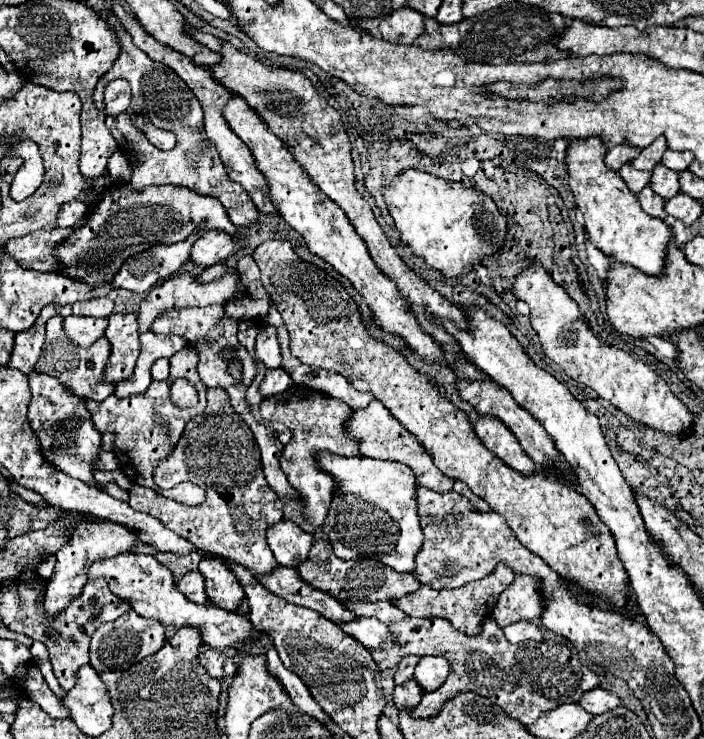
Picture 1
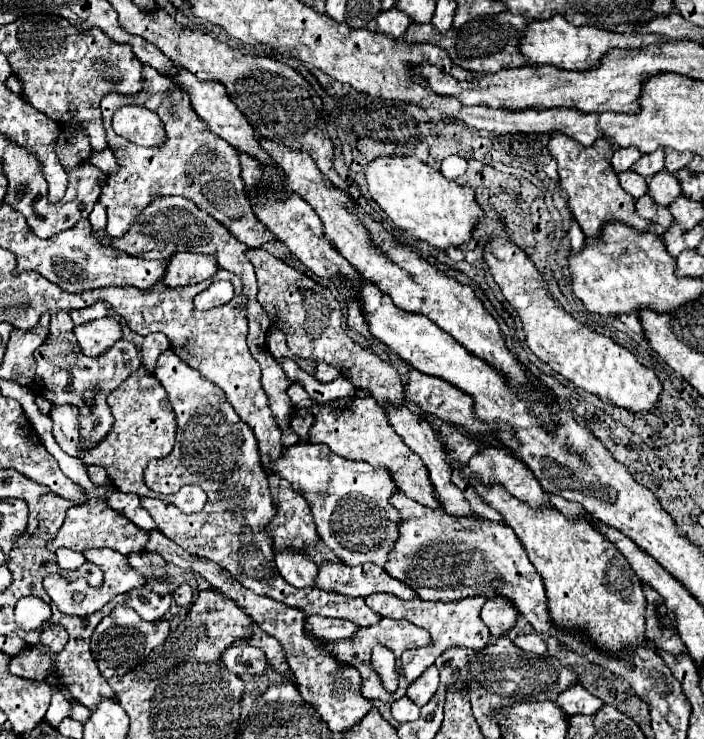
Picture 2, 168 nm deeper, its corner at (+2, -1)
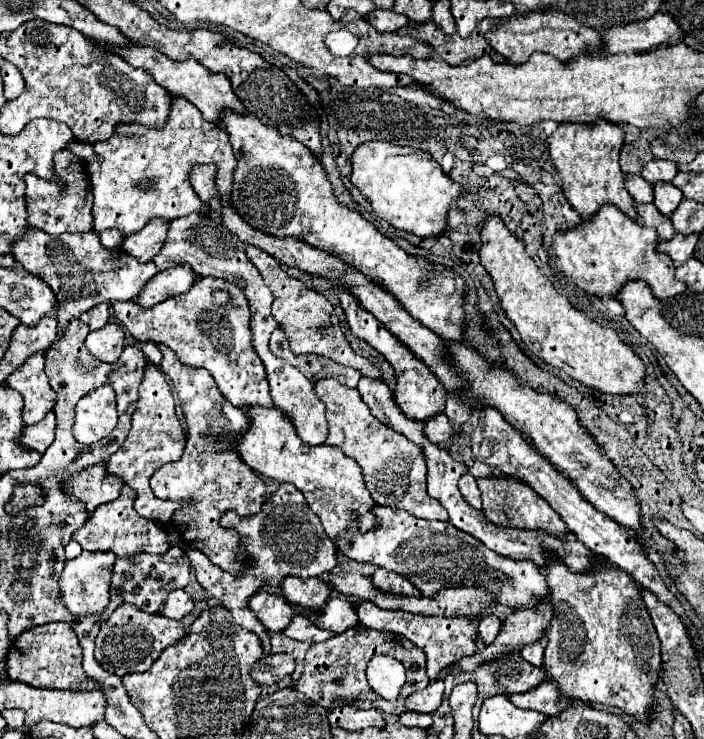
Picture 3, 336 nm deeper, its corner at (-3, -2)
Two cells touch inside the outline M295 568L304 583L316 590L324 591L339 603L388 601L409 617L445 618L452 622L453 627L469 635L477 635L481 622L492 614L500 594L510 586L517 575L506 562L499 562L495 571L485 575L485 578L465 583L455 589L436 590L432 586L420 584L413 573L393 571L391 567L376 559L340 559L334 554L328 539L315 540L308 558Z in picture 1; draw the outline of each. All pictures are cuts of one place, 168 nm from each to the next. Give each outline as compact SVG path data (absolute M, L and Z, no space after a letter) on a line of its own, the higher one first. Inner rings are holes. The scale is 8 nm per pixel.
M318 539L310 548L309 556L295 567L298 570L300 579L304 580L312 588L324 591L331 595L339 603L372 603L398 599L404 595L412 594L421 587L413 573L393 571L384 563L376 559L356 558L352 560L340 559L334 554L332 545L328 539Z
M499 562L496 564L495 571L485 575L485 578L465 583L455 589L436 590L432 586L421 584L417 591L391 600L391 603L399 607L409 617L445 618L452 622L456 629L460 629L469 635L477 635L481 622L492 614L493 607L496 606L500 594L510 586L516 575L506 562Z

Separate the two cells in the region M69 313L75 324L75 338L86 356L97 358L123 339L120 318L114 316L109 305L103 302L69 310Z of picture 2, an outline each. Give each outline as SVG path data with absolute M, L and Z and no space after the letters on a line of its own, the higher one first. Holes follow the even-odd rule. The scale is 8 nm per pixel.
M95 302L86 308L69 310L69 313L75 326L93 322L93 320L98 320L111 314L109 305L103 302Z
M109 314L104 318L74 327L74 335L81 351L89 357L97 358L123 339L120 318Z

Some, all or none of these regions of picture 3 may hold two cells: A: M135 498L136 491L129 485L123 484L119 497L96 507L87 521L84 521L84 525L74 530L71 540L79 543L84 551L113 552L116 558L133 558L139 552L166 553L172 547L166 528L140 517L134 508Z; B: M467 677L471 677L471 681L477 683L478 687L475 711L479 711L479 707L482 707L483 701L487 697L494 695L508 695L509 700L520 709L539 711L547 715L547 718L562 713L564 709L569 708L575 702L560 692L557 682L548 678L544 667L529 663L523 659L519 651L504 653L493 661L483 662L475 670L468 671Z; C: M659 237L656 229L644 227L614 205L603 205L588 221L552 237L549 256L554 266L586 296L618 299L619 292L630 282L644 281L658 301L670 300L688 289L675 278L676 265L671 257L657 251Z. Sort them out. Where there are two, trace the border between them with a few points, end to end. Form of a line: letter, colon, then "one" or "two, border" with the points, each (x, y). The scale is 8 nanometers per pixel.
A: one
B: two, border (548, 679), (530, 691), (514, 693), (509, 696)
C: one

